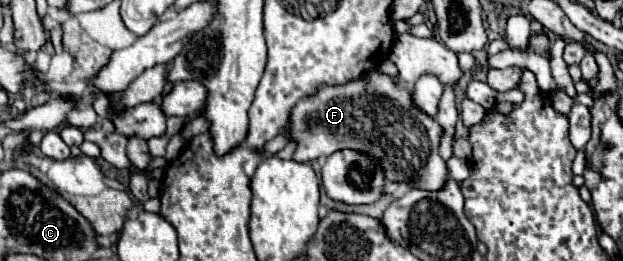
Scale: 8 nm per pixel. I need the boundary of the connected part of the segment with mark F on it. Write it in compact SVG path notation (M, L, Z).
M379 68L347 84L323 84L323 88L299 100L291 110L285 132L297 144L295 162L313 162L321 156L331 156L331 152L351 148L377 158L387 182L407 182L411 188L437 192L449 180L447 162L439 156L441 124L413 104L411 88L401 82L395 84L391 76L379 74Z

